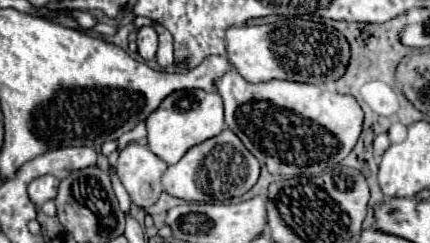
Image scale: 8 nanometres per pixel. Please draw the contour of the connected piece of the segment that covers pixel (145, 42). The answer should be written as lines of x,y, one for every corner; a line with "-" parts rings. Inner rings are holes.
142,26
138,30
136,44
138,44
138,54
144,60
154,60
156,50
158,50
158,34
156,34
156,30
152,26

